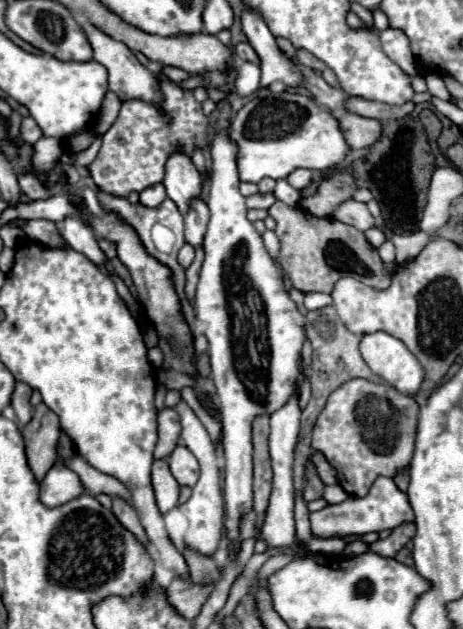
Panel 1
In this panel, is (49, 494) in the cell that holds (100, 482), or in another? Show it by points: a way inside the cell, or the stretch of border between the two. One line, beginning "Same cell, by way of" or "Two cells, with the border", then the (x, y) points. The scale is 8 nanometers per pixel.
Two cells, with the border (58, 462), (64, 463), (78, 474), (86, 492)

